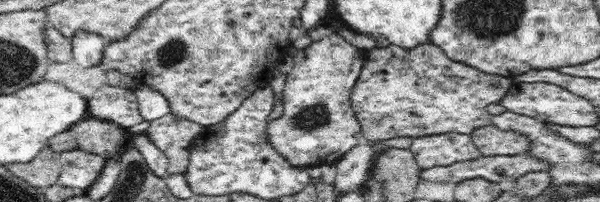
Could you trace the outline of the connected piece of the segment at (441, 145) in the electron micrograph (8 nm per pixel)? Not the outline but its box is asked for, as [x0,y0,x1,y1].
[409,133,481,170]

